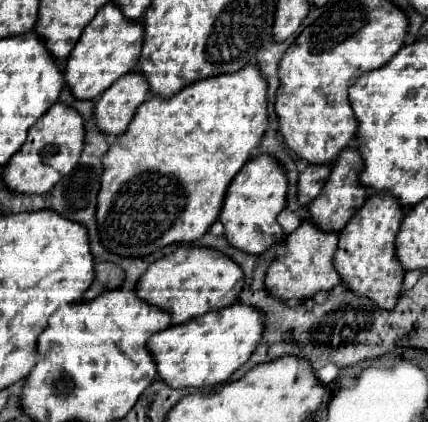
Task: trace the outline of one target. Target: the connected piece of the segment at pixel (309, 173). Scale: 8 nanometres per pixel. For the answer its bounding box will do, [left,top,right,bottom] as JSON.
[298,165,332,205]

